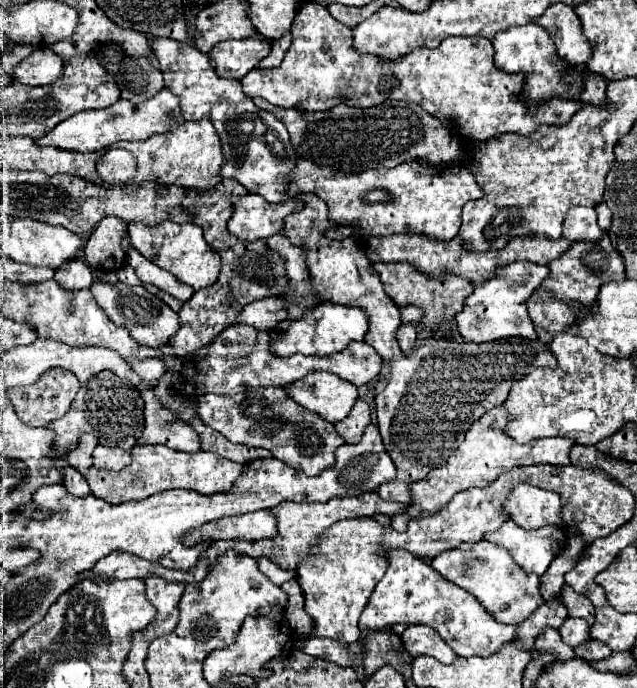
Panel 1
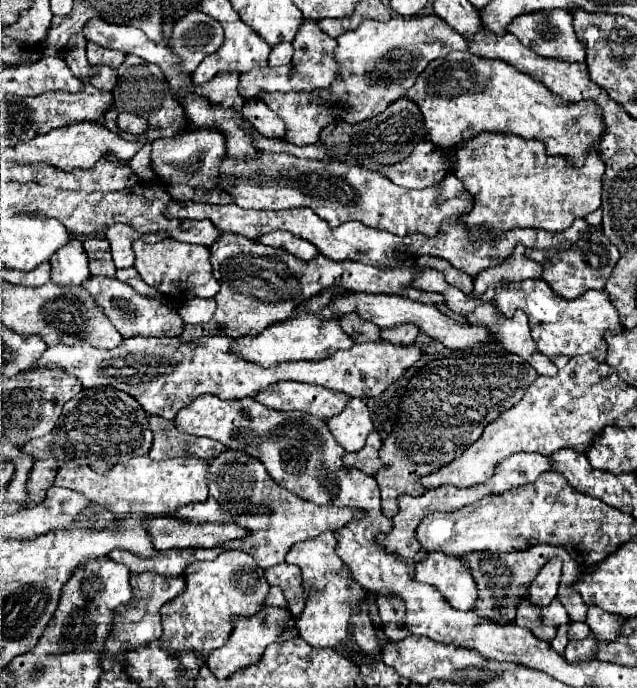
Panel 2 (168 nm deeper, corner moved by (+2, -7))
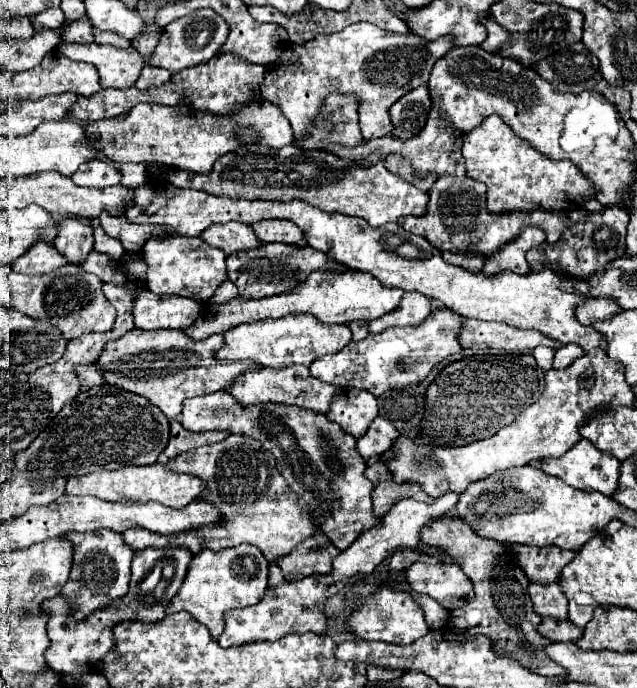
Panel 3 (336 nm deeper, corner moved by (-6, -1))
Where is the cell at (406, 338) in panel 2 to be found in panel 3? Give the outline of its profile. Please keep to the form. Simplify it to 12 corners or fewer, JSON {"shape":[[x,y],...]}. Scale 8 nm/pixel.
{"shape":[[406,292],[400,306],[368,322],[370,334],[416,326],[432,312],[420,292]]}

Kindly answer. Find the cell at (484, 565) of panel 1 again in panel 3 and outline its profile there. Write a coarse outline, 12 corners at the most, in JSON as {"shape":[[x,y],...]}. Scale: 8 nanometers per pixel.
{"shape":[[414,562],[404,578],[454,610],[474,598],[458,564]]}

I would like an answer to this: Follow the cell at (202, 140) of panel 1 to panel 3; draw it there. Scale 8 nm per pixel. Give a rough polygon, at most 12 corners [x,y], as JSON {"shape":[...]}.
{"shape":[[84,162],[72,180],[78,186],[106,188],[120,182],[112,162]]}

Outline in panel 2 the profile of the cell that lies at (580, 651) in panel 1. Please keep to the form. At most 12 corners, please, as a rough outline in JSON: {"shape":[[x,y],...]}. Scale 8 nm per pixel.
{"shape":[[596,640],[568,642],[564,658],[570,664],[596,658]]}

